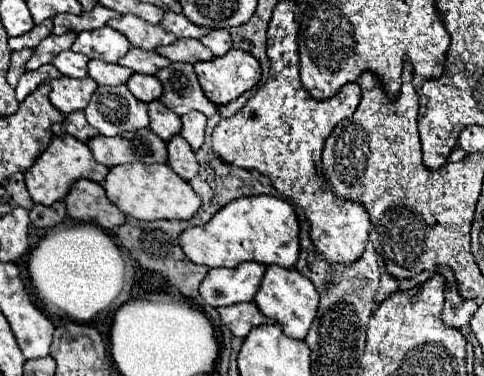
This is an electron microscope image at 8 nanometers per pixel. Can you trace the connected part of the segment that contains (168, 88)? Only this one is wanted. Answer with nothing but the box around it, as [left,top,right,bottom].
[155,63,217,117]

